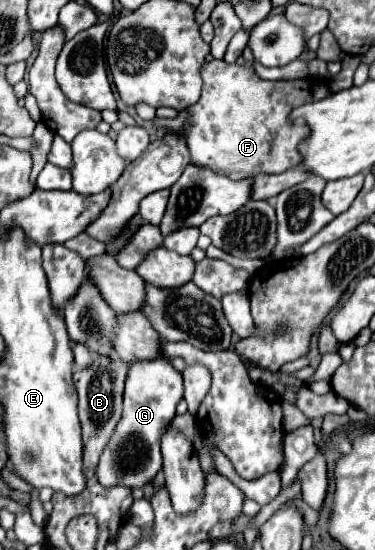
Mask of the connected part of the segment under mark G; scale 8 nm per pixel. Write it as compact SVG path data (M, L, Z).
M167 358L137 362L129 368L123 390L123 416L105 446L99 464L97 480L105 488L125 486L143 488L161 470L161 438L175 416L175 406L183 398L183 378Z

